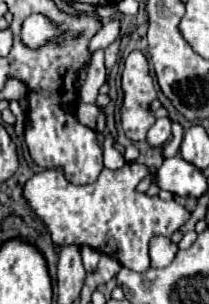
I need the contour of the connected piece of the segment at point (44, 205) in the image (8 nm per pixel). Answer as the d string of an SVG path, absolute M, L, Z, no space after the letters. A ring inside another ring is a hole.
M134 161L116 171L102 169L100 177L90 185L74 185L60 169L48 169L28 179L24 185L24 197L30 201L36 215L44 221L54 245L88 245L114 257L122 267L132 271L146 271L150 269L148 249L152 237L172 237L172 233L190 219L190 211L186 211L182 205L174 201L162 201L160 197L150 197L136 189L136 185L148 173L148 165Z

